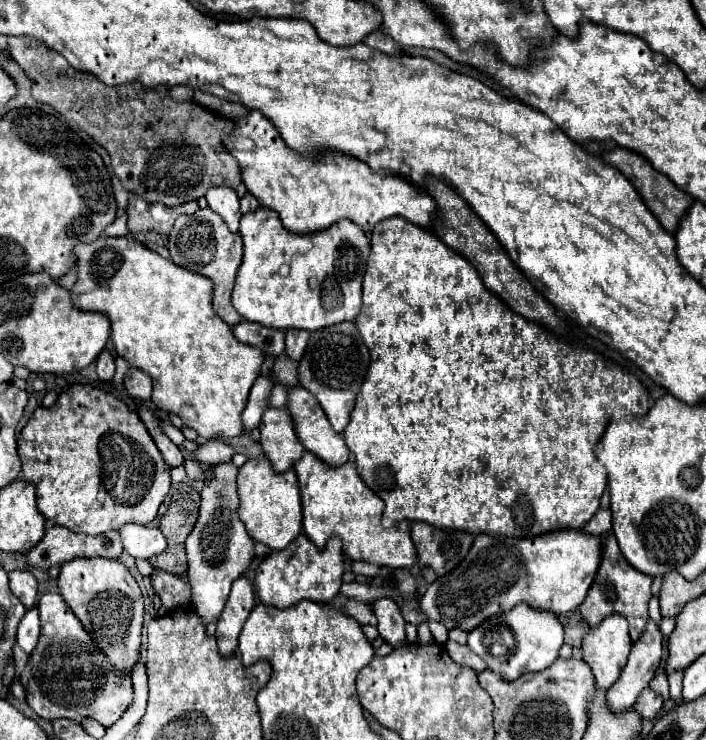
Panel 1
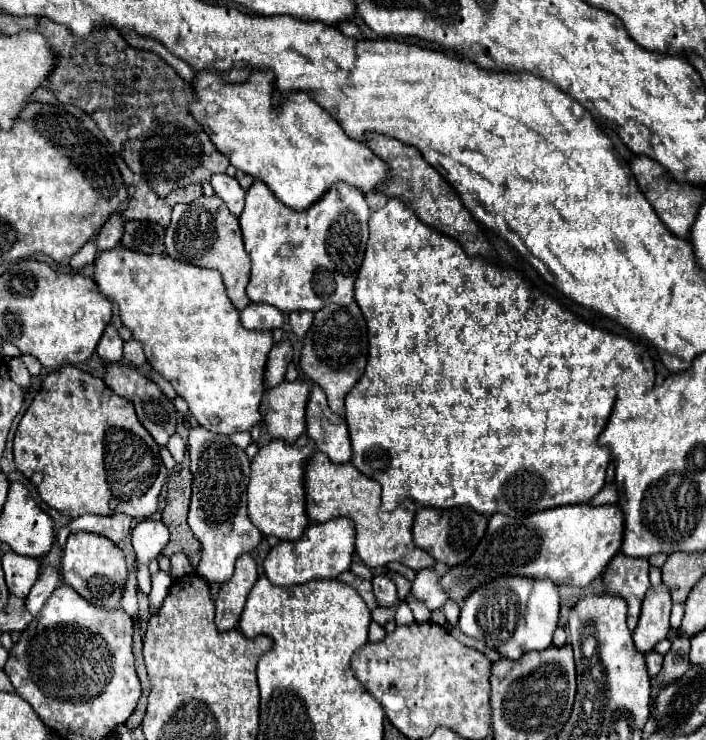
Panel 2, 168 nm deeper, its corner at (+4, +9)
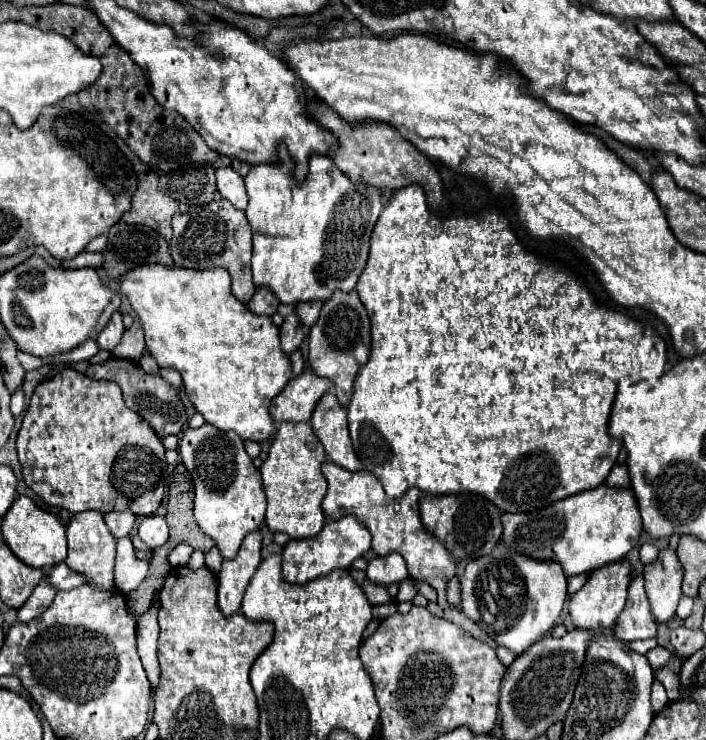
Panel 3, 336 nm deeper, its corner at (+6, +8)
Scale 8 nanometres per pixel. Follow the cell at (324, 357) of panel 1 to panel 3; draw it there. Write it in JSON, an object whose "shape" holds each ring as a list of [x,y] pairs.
{"shape":[[[356,291],[350,293],[334,293],[330,301],[322,305],[322,313],[318,321],[310,329],[310,349],[308,349],[308,363],[310,369],[332,381],[334,395],[342,407],[348,407],[352,395],[352,383],[358,369],[370,357],[370,319],[368,313],[358,297]]]}

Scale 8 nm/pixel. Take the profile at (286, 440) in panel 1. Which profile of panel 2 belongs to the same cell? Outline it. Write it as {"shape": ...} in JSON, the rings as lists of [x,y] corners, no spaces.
{"shape":[[[294,380],[270,388],[260,404],[264,422],[272,438],[296,442],[306,430],[306,402],[310,396],[310,382]]]}

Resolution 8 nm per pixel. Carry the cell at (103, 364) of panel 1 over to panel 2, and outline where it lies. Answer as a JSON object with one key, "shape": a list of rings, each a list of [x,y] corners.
{"shape":[[[110,324],[110,326],[104,330],[104,334],[102,334],[100,342],[98,342],[96,352],[98,352],[98,356],[106,358],[108,362],[120,362],[120,360],[122,360],[122,344],[124,344],[124,342],[122,342],[118,330]]]}

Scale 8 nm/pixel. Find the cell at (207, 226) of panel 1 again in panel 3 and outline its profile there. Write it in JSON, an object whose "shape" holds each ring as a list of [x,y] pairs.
{"shape":[[[214,199],[190,213],[178,213],[172,217],[172,239],[170,239],[170,255],[174,259],[174,263],[178,267],[224,267],[228,269],[230,277],[232,277],[232,293],[238,301],[242,301],[244,305],[250,301],[250,297],[254,295],[256,287],[252,283],[252,273],[250,273],[250,257],[252,257],[252,231],[250,225],[246,221],[246,215],[242,211],[238,211],[234,205],[230,205],[230,201],[226,199]]]}

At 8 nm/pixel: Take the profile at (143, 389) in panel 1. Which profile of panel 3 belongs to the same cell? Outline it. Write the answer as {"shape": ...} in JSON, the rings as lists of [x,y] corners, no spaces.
{"shape":[[[134,321],[134,325],[124,331],[122,341],[112,349],[112,355],[118,359],[128,359],[128,361],[140,361],[144,353],[144,333],[140,329],[140,323]]]}

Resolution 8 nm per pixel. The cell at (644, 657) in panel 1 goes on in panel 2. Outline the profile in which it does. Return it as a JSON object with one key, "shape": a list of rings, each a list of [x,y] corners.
{"shape":[[[660,582],[658,586],[650,586],[642,604],[638,626],[632,634],[638,650],[646,654],[654,650],[656,642],[666,638],[670,630],[670,610],[672,610],[670,588],[664,582]]]}

